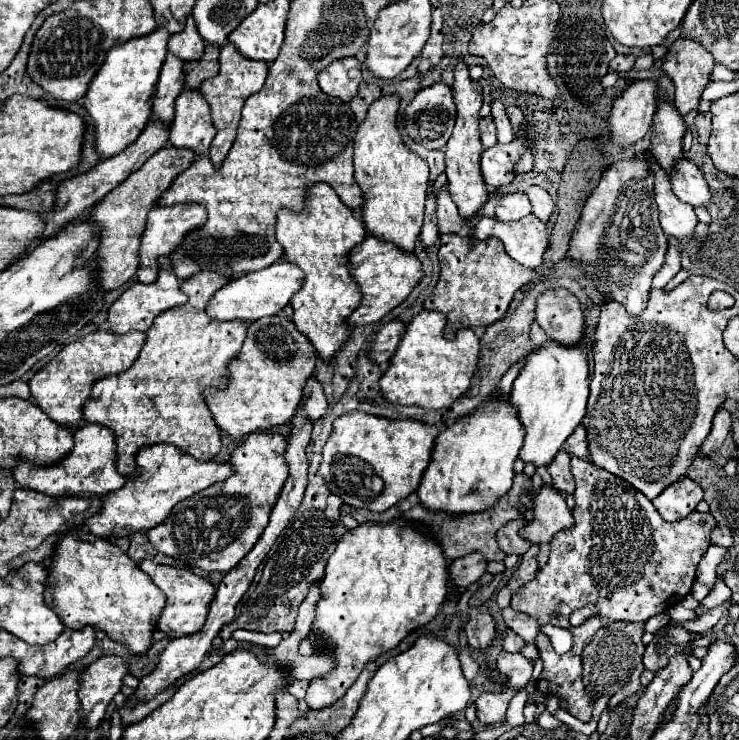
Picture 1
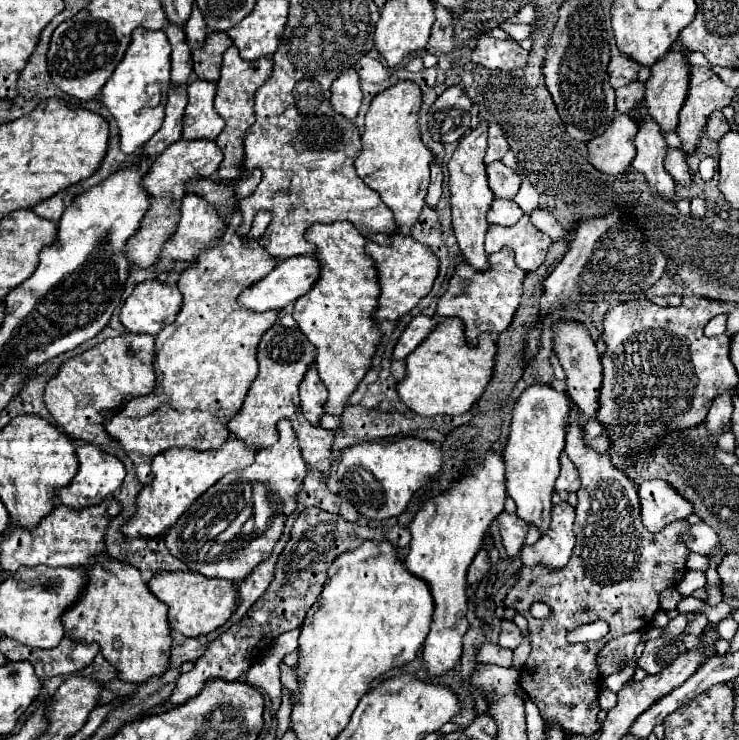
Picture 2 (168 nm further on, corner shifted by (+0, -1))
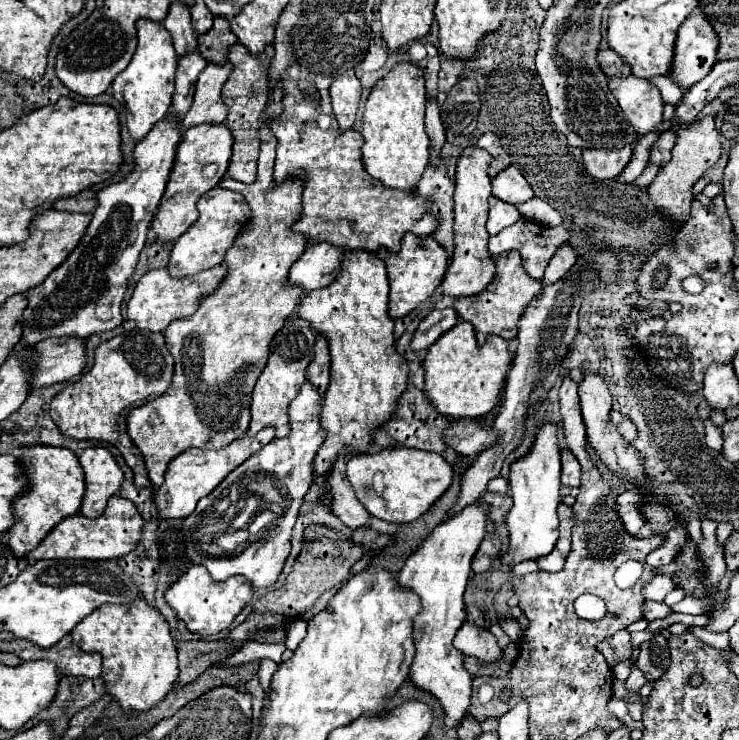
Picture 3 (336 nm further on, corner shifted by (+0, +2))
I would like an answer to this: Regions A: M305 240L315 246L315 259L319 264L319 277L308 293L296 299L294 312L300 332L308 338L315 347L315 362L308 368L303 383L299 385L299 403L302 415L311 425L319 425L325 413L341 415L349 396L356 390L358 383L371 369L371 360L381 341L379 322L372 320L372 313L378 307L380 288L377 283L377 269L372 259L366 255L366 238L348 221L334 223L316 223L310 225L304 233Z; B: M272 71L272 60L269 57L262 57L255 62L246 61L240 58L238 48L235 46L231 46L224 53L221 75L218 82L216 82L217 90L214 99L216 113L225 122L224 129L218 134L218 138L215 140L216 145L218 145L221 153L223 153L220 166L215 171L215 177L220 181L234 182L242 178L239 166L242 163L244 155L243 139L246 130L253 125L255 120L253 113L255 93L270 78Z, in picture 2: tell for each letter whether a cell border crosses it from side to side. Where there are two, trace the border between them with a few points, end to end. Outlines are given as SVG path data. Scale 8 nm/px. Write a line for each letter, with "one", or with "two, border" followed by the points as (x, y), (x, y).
A: two, border (314, 362), (317, 374), (328, 392), (323, 405), (325, 412)
B: one

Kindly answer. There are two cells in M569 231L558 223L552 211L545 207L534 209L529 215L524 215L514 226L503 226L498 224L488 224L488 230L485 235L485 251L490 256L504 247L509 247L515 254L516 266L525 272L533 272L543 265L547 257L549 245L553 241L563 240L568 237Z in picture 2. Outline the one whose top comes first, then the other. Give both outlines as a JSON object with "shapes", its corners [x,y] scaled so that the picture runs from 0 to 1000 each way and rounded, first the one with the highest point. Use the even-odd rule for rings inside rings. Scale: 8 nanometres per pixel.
{"shapes":[[[[737,280],[723,282],[723,285],[716,289],[716,295],[719,301],[725,305],[725,309],[740,315],[743,320],[746,320],[747,327],[762,324],[762,322],[770,318],[770,312],[755,301],[747,285],[743,285]]],[[[712,289],[696,305],[660,303],[656,318],[659,345],[689,334],[697,343],[698,359],[710,368],[725,366],[735,358],[747,328],[746,320],[725,309]]]]}

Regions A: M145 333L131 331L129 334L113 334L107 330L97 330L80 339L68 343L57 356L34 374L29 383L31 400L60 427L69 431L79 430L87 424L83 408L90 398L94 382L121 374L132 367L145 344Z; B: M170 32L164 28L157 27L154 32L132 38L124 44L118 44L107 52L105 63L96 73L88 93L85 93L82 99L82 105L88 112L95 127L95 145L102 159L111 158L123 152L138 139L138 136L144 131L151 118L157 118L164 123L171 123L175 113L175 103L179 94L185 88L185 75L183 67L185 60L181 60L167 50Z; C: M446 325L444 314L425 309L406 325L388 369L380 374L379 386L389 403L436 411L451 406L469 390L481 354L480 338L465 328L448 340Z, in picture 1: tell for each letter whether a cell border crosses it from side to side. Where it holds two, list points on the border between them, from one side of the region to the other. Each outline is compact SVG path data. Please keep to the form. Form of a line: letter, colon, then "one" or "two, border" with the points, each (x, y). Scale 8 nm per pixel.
A: one
B: two, border (168, 51), (161, 65), (152, 99), (152, 117)
C: one

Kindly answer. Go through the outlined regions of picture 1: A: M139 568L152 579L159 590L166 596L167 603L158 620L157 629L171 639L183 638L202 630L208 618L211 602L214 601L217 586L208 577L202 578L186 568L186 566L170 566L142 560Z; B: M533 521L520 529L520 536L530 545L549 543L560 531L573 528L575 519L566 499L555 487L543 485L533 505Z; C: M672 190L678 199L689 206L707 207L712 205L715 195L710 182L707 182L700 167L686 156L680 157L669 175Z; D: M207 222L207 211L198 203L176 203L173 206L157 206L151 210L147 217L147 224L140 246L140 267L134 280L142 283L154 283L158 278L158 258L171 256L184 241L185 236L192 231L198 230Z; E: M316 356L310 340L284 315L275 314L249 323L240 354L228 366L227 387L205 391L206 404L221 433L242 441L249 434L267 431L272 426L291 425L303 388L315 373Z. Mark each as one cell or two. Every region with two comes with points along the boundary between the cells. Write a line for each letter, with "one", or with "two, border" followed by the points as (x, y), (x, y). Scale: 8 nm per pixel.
A: one
B: one
C: one
D: one
E: one

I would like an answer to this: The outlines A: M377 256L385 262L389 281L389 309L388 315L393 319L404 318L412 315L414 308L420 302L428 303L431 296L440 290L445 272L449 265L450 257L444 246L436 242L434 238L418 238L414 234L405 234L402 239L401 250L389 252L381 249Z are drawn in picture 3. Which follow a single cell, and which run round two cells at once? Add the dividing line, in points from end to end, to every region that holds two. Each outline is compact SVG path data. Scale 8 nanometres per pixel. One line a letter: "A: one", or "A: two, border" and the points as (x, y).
A: one

